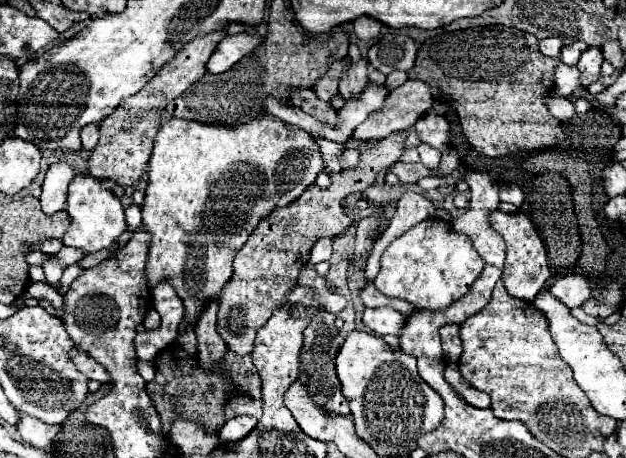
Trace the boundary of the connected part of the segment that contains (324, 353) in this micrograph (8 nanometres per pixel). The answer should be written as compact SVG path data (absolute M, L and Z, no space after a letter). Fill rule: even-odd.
M329 311L317 313L311 319L311 323L305 327L303 335L303 349L299 361L301 361L301 375L305 379L307 391L311 393L309 397L315 401L315 405L325 409L329 415L349 415L351 413L349 403L341 393L341 381L337 379L337 371L335 371L335 357L339 351L339 343L335 343L335 337L339 335L335 327L335 313Z

